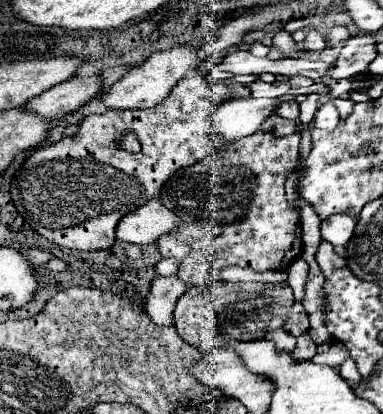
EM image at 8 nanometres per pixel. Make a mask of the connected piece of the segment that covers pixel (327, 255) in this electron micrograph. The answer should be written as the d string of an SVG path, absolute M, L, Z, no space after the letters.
M320 242L318 252L316 252L316 260L318 260L326 278L328 278L328 274L332 274L332 270L338 270L338 268L346 266L346 260L342 256L336 256L328 242Z

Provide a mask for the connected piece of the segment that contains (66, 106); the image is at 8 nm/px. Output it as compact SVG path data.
M94 74L88 78L74 76L54 88L46 90L38 98L32 98L26 104L26 108L32 112L38 112L44 118L54 120L60 114L68 114L68 112L78 110L80 106L90 102L100 90L102 90L100 74Z

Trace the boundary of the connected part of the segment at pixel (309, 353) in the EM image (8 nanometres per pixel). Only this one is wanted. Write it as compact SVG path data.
M308 332L300 334L300 336L298 336L298 342L296 342L296 348L294 348L296 360L302 360L302 358L310 360L310 358L316 354L316 346L318 346L318 344L310 338Z

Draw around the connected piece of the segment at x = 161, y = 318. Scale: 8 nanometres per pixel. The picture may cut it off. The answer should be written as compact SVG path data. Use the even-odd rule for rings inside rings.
M158 276L152 282L150 296L146 300L146 314L152 318L154 324L172 326L172 310L176 300L186 292L186 284L178 276Z

